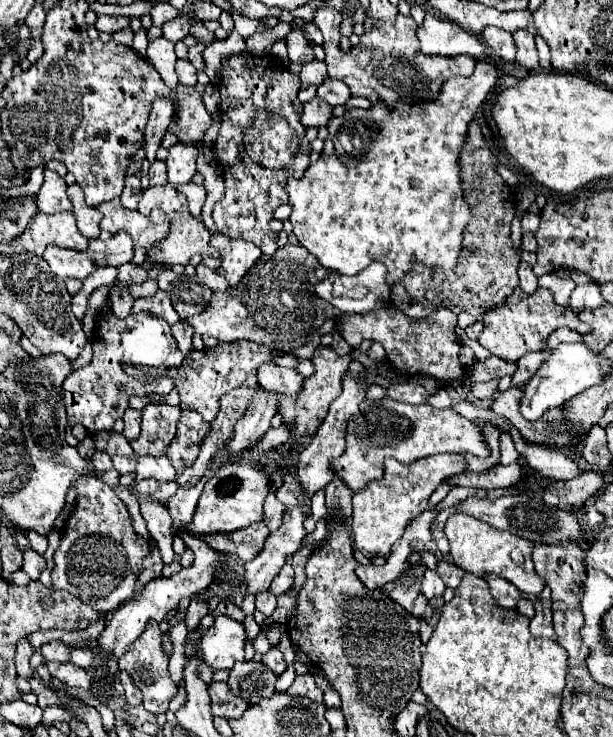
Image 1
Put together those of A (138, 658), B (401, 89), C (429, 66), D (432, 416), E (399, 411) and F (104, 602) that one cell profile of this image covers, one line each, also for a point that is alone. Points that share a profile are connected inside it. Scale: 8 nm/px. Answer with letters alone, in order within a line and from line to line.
A
B C
D E
F

